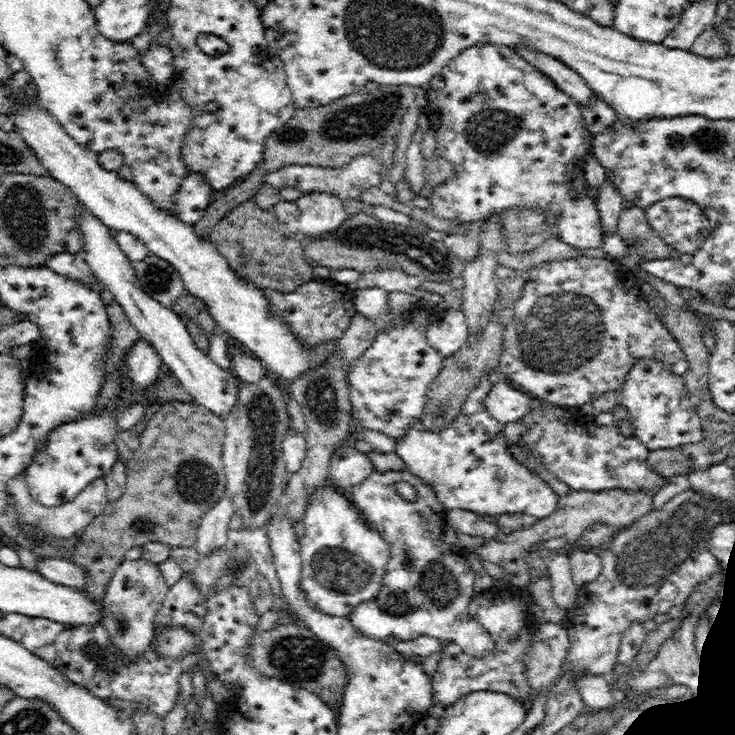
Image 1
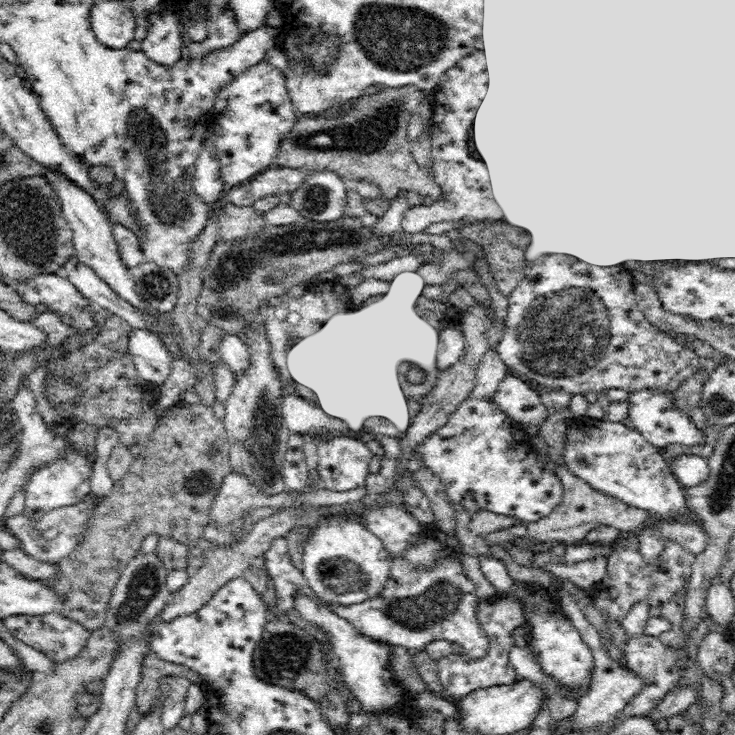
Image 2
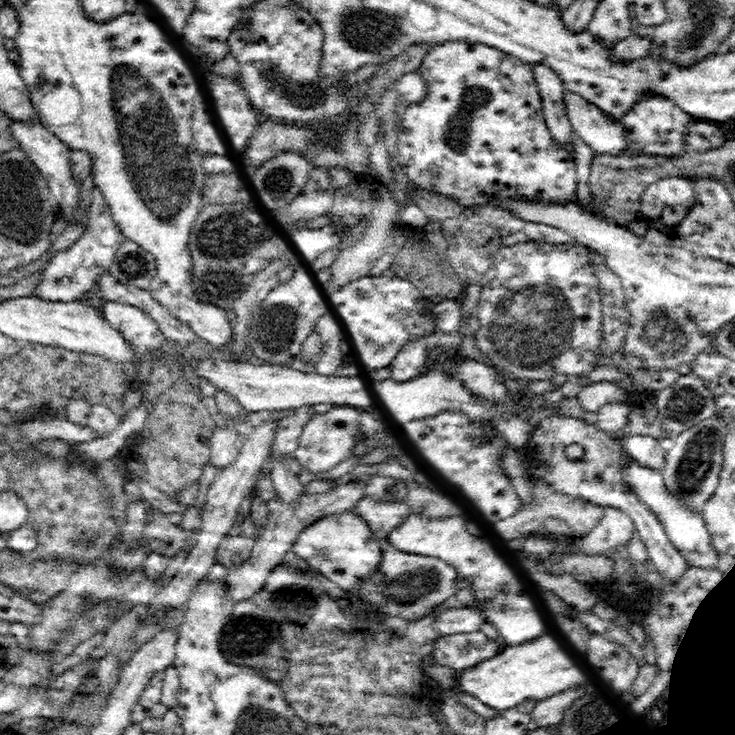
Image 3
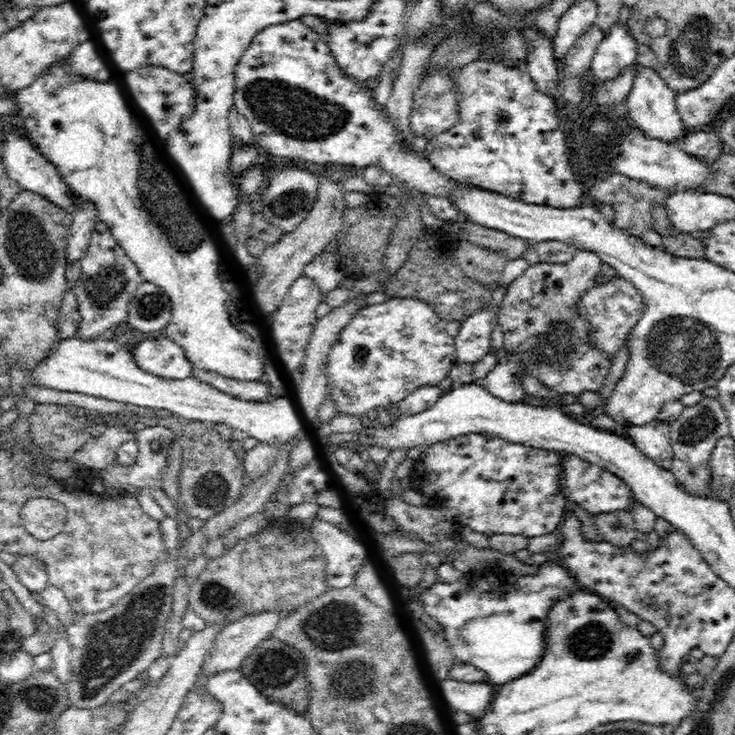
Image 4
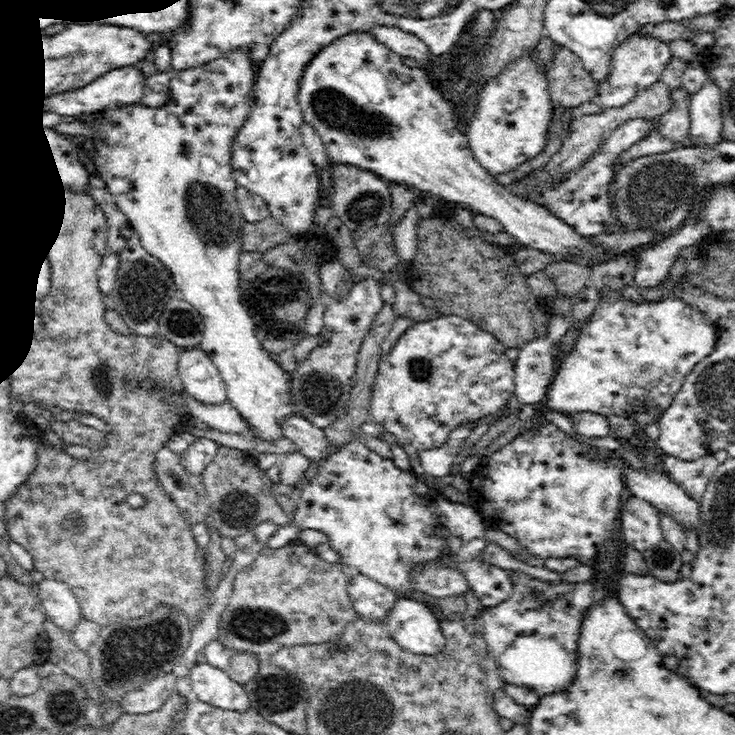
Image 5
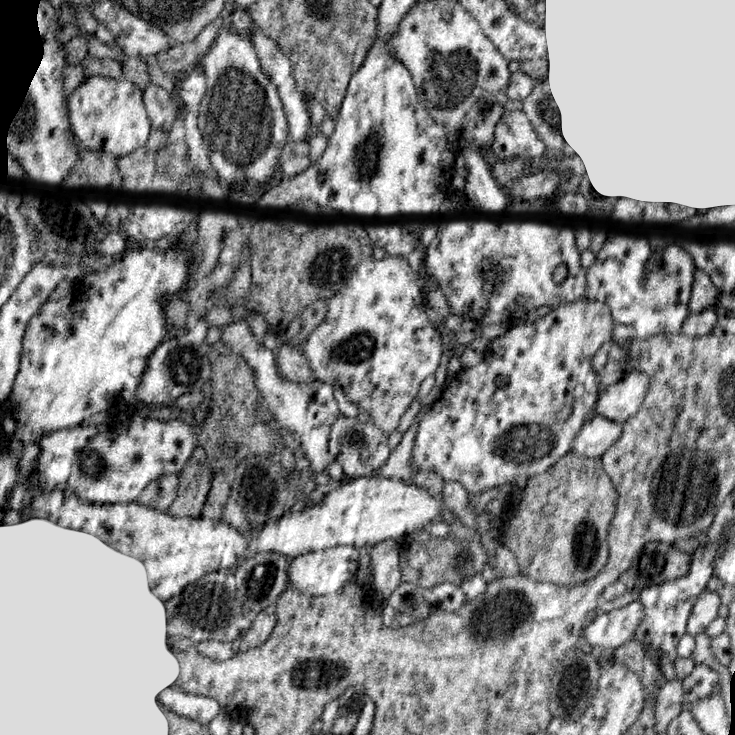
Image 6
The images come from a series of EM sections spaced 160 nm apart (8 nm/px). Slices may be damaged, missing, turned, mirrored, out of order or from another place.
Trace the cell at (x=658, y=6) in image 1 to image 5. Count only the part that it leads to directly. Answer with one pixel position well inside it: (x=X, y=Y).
(x=675, y=124)

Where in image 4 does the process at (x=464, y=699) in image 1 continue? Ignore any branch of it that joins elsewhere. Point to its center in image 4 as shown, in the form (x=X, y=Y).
(x=598, y=672)

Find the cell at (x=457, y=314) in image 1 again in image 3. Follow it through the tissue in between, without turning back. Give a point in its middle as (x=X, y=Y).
(x=407, y=365)

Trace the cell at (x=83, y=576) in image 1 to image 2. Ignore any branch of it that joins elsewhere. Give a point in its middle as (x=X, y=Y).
(x=24, y=563)

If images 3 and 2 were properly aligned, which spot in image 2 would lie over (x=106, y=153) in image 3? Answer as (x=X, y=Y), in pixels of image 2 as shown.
(x=118, y=181)

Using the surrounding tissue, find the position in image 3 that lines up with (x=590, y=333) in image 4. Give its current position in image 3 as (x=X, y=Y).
(x=573, y=316)

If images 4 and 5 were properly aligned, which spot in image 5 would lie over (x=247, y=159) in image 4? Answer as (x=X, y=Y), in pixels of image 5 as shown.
(x=320, y=167)

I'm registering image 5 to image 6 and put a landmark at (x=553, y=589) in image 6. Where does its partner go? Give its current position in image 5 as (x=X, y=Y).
(x=233, y=607)

